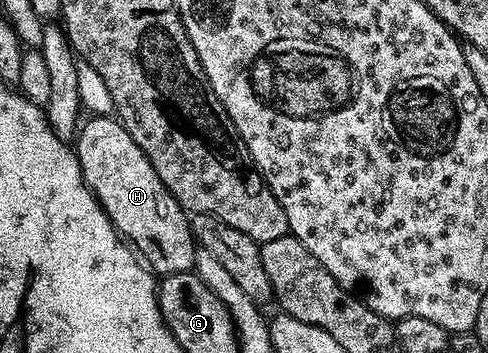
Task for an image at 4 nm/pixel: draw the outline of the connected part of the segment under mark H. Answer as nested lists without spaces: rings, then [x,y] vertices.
[[[93,115],[88,119],[90,121],[80,126],[75,137],[75,152],[85,186],[93,191],[118,234],[135,247],[154,274],[190,272],[197,259],[198,246],[186,210],[161,182],[139,143],[131,139],[116,116]]]

